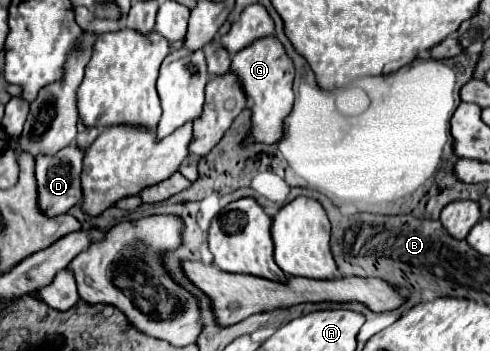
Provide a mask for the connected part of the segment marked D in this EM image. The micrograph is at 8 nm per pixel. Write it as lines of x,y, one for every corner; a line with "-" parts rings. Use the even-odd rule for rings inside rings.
70,145
62,151
58,151
54,157
38,157
36,159
38,207
44,215
58,217
58,215
68,213
74,205
80,203
80,199
82,199
82,187
80,187
82,159
84,159
84,151
80,151
76,145

